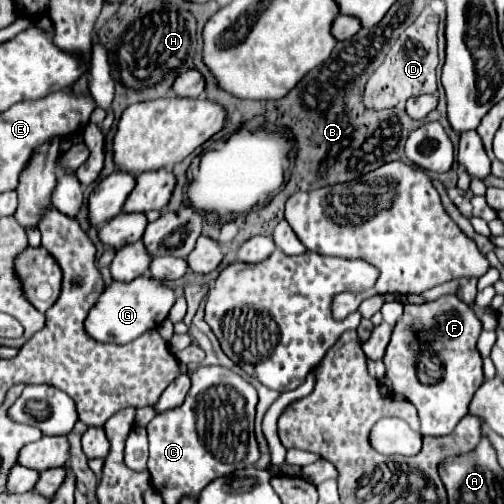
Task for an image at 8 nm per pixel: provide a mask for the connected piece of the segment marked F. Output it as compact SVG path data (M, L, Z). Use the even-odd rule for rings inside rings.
M445 295L441 299L435 299L435 301L429 301L423 305L405 305L401 319L395 323L391 341L389 341L385 357L383 357L383 363L387 367L385 375L391 379L393 391L401 391L407 397L407 401L411 401L417 407L423 435L433 435L433 437L449 435L455 429L455 425L459 423L459 419L467 415L467 405L469 405L473 393L483 383L483 363L481 363L481 355L475 347L479 333L481 333L481 321L477 319L475 311L455 295ZM421 343L429 343L429 349L423 349L423 353L419 353L419 357L417 357Z

